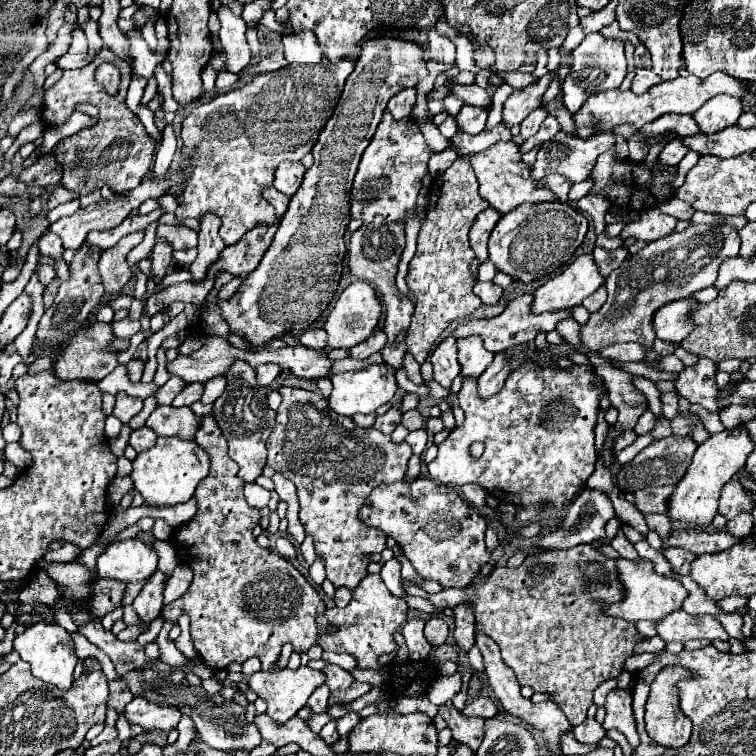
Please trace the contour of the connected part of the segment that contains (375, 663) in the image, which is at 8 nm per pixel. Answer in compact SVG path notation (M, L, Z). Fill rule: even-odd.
M368 575L360 581L360 587L352 593L350 603L344 609L326 609L324 615L316 619L318 625L318 645L324 651L334 653L348 653L356 659L358 667L362 669L380 669L380 657L384 653L392 653L396 649L396 641L392 633L404 625L408 613L408 605L402 599L396 599L386 589L380 575ZM328 627L334 627L336 631L328 631Z

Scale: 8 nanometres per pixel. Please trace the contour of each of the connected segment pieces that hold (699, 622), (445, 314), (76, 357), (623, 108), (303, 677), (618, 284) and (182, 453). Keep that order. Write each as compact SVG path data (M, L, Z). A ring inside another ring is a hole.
M674 611L660 623L656 623L658 635L668 641L690 641L690 639L720 639L728 641L730 635L714 615L688 615L686 611Z
M462 155L446 173L438 175L432 183L426 221L422 223L418 233L418 251L410 261L406 275L406 283L418 299L406 343L408 351L418 363L424 363L428 359L428 355L442 339L442 333L454 321L470 317L470 313L482 305L480 299L472 293L476 279L470 271L474 255L468 243L468 229L476 215L484 209L488 209L488 203L478 193L478 181L470 163L470 155Z
M92 323L80 331L76 331L76 335L72 339L68 339L64 343L64 347L56 353L54 357L54 375L58 379L82 379L82 381L100 381L104 379L110 371L116 369L116 355L108 355L108 351L104 351L104 347L108 347L108 343L112 343L114 333L112 327L108 323Z
M714 73L706 81L696 79L694 75L676 77L674 81L660 83L660 87L652 87L652 91L646 91L644 95L634 95L632 91L620 91L620 89L600 91L598 95L592 95L592 99L588 99L584 107L576 113L580 115L580 131L576 131L576 135L584 139L590 137L584 135L584 123L592 123L592 119L596 119L596 123L604 123L604 127L612 127L612 123L636 123L636 127L644 127L646 123L652 123L654 119L666 113L692 113L718 93L740 97L744 95L744 87L740 87L740 83L736 83L736 79L732 79L730 75Z
M300 667L300 669L296 669L296 671L292 671L292 669L282 669L282 671L274 671L274 673L266 673L266 671L258 671L258 673L254 673L252 677L244 677L248 683L250 683L250 689L260 697L260 699L264 699L266 703L268 703L268 715L274 719L274 721L278 721L278 725L282 725L282 723L286 723L288 719L292 719L296 713L298 713L298 709L302 709L304 705L306 705L306 701L308 701L308 697L314 693L314 689L316 687L320 687L320 685L324 685L324 673L322 671L314 671L314 669L310 669L310 667Z
M718 223L718 225L690 225L682 233L672 233L664 239L652 241L636 255L628 255L624 263L618 269L614 269L606 279L608 287L606 305L598 313L592 313L588 323L582 325L580 337L584 345L594 351L600 351L600 347L608 347L612 343L623 342L642 343L644 347L652 347L656 339L656 331L652 327L652 315L656 313L656 309L660 309L670 301L688 297L690 293L710 287L718 277L718 265L724 261L724 257L736 257L738 251L740 251L738 231L728 223Z
M158 437L156 445L144 453L140 453L132 463L132 479L134 489L138 489L146 501L146 505L164 507L186 503L194 497L196 485L208 475L210 459L208 453L198 447L194 441L178 439L178 437Z

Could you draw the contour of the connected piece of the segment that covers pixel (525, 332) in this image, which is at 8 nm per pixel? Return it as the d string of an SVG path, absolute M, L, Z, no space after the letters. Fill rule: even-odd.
M522 295L522 297L516 297L514 301L508 303L508 307L504 309L502 315L498 317L492 317L492 319L482 319L482 321L466 321L462 325L458 325L458 329L454 331L454 337L470 337L470 335L478 335L484 339L484 347L488 347L488 351L492 353L500 353L500 351L506 351L506 349L512 349L512 347L518 347L518 345L526 345L526 343L532 343L536 339L538 333L550 333L556 329L556 325L566 319L566 317L572 317L572 309L564 309L564 311L546 311L546 313L532 313L530 305L532 305L532 299L534 295Z

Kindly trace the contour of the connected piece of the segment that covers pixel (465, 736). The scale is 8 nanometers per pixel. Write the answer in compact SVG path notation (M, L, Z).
M442 705L440 715L446 719L446 723L452 731L452 739L460 745L468 745L472 749L472 753L476 753L482 743L482 737L484 737L484 719L472 719L472 717L460 715L450 705Z

